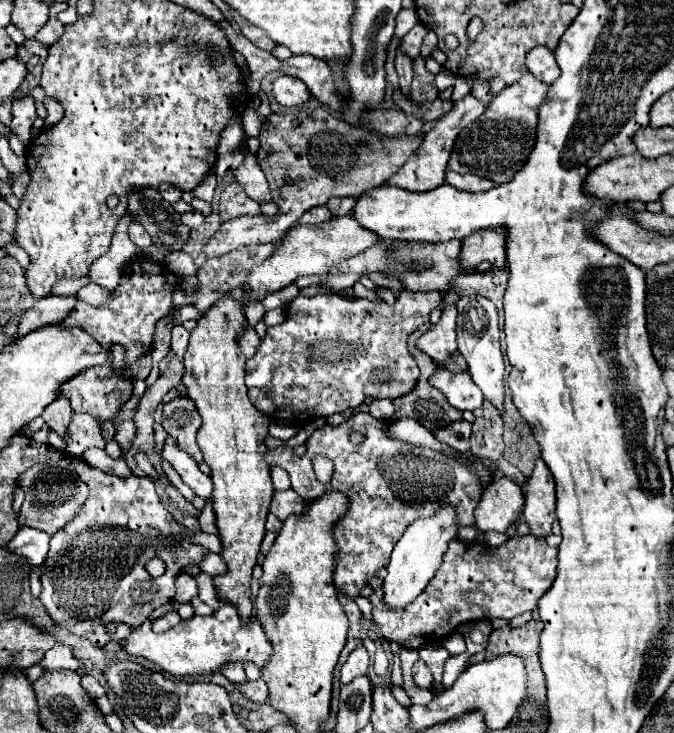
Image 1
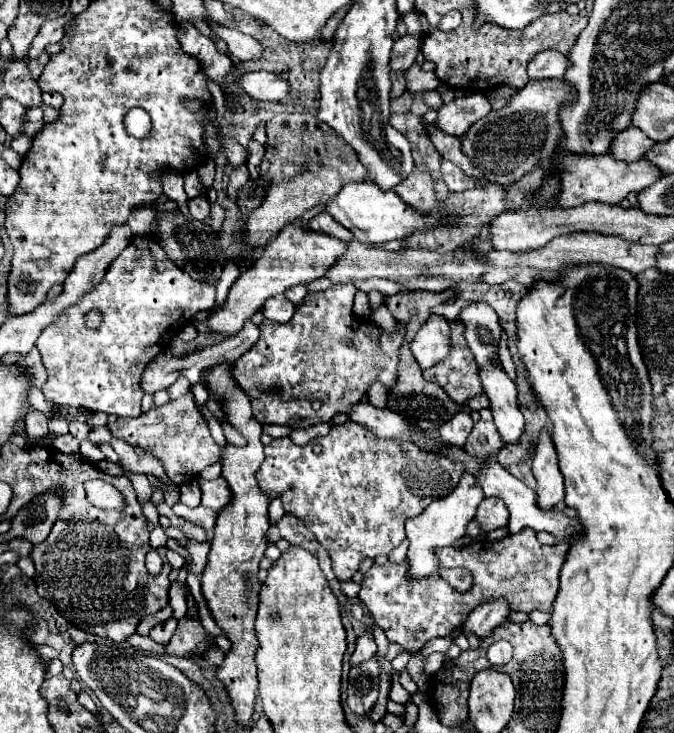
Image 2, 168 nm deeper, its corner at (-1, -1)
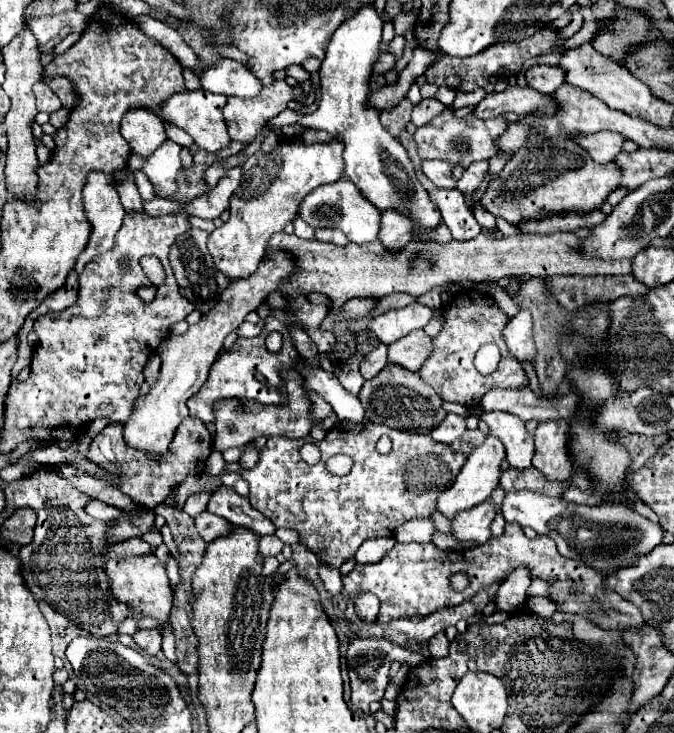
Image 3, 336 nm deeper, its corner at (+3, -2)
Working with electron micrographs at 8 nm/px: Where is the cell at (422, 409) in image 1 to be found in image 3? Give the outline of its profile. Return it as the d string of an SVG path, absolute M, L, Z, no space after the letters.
M387 364L373 380L367 380L359 392L359 400L365 404L367 420L387 424L403 432L429 434L447 416L441 408L441 398L437 392L427 386L417 372L409 372L397 364Z

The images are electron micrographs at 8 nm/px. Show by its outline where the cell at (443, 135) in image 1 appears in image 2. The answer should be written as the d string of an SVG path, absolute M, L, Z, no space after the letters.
M417 163L413 167L413 173L401 181L397 187L393 187L397 191L397 195L407 201L409 205L413 205L417 211L423 213L431 213L433 209L437 209L439 201L435 197L435 187L433 187L433 177L429 167L421 167L421 163Z

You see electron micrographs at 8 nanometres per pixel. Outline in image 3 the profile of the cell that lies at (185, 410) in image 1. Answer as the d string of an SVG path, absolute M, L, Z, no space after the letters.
M187 416L173 438L173 444L169 446L165 456L156 454L147 454L135 448L129 448L123 440L123 424L109 424L103 432L99 432L91 448L87 452L87 460L97 464L101 470L117 474L121 478L119 489L126 495L130 496L135 502L140 503L148 508L155 508L163 504L169 492L181 484L187 476L195 474L201 476L205 468L205 460L211 454L211 434L207 432L205 424L197 418Z

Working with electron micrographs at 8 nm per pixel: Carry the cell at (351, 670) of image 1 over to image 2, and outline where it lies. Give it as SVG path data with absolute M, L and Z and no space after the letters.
M365 633L357 639L357 647L355 647L355 653L351 655L351 667L357 667L361 665L365 659L371 659L377 651L377 645L371 637L371 633Z

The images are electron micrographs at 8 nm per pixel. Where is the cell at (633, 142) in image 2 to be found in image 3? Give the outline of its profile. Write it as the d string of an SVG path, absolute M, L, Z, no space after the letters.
M595 132L595 134L573 134L571 136L595 162L611 162L615 154L621 152L625 138L615 132Z

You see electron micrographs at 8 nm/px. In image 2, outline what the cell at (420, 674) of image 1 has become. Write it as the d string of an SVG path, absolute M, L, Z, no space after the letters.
M433 653L433 655L425 657L425 673L431 675L433 671L439 671L443 661L445 661L445 655L441 655L441 653Z

